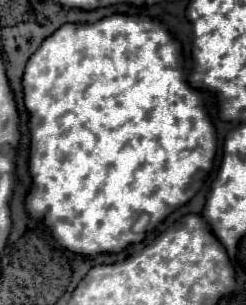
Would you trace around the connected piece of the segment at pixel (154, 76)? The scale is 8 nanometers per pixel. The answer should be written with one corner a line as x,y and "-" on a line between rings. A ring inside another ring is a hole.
109,16
95,24
65,24
41,48
29,58
23,74
23,100
29,112
29,132
31,132
31,156
29,156
29,174
33,186
25,198
25,208
31,220
41,222
49,228
51,236
69,252
81,256
97,256
105,252
121,252
131,244
141,242
159,222
163,222
175,208
189,202
195,194
193,178
203,168
203,180
209,174
215,158
215,128
201,106
201,92
191,88
185,82
185,72
179,64
179,44
171,38
171,34
155,20
145,16
-
139,216
145,216
145,224
141,234
133,232
133,226

